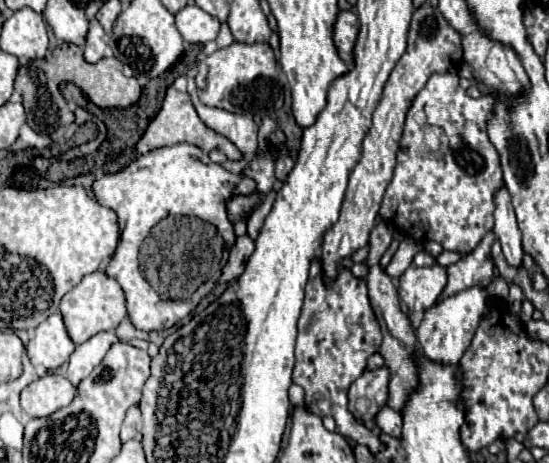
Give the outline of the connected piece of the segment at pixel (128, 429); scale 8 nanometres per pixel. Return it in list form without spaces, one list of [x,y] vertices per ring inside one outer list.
[[[130,407],[122,425],[122,443],[126,443],[128,439],[134,439],[134,435],[142,429],[142,417],[140,417],[140,409],[138,407]]]

